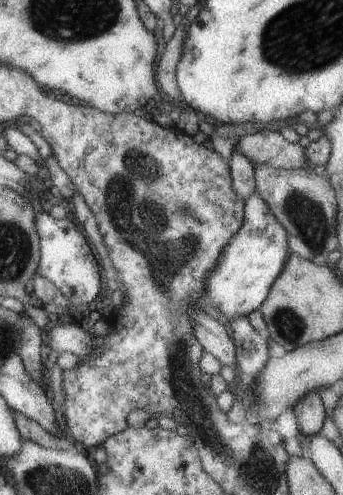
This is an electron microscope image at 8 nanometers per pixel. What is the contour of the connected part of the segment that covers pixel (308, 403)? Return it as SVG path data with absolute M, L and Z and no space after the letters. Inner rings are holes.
M316 392L308 393L299 400L293 408L296 417L297 430L302 435L318 435L326 420L322 399Z

